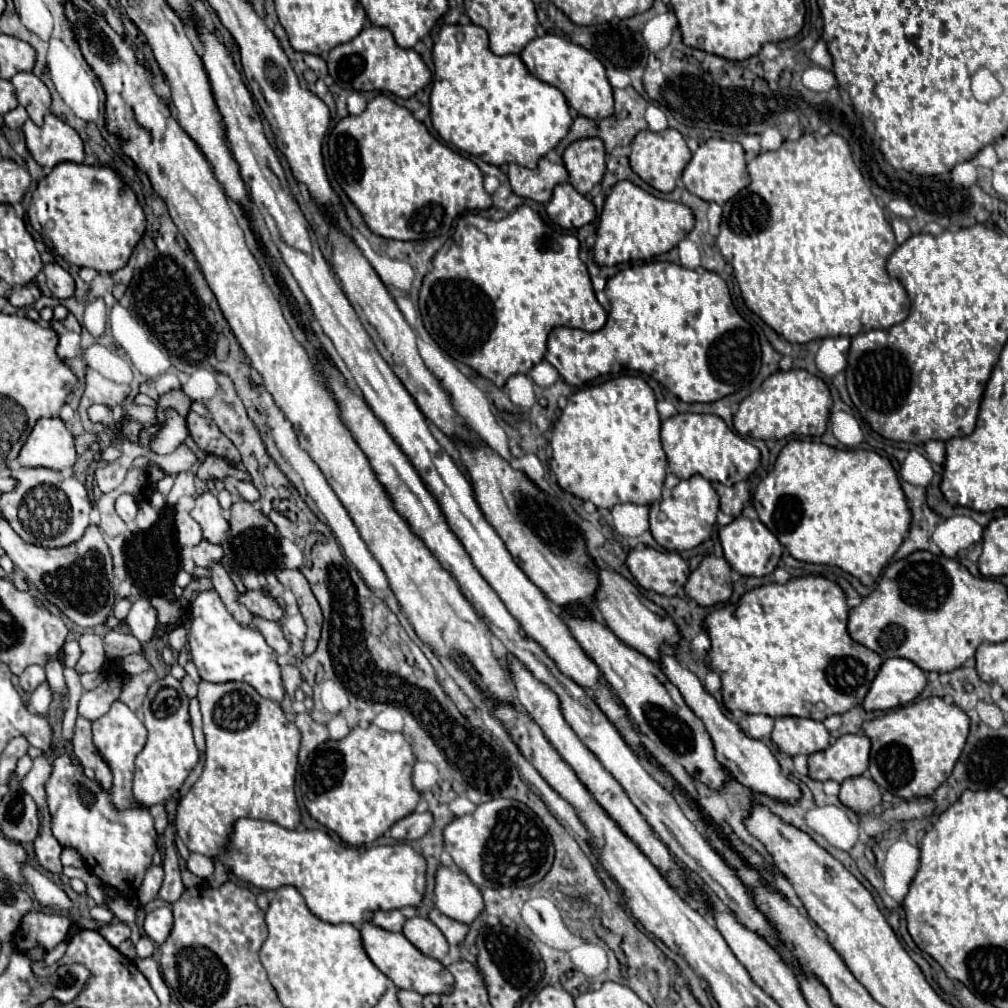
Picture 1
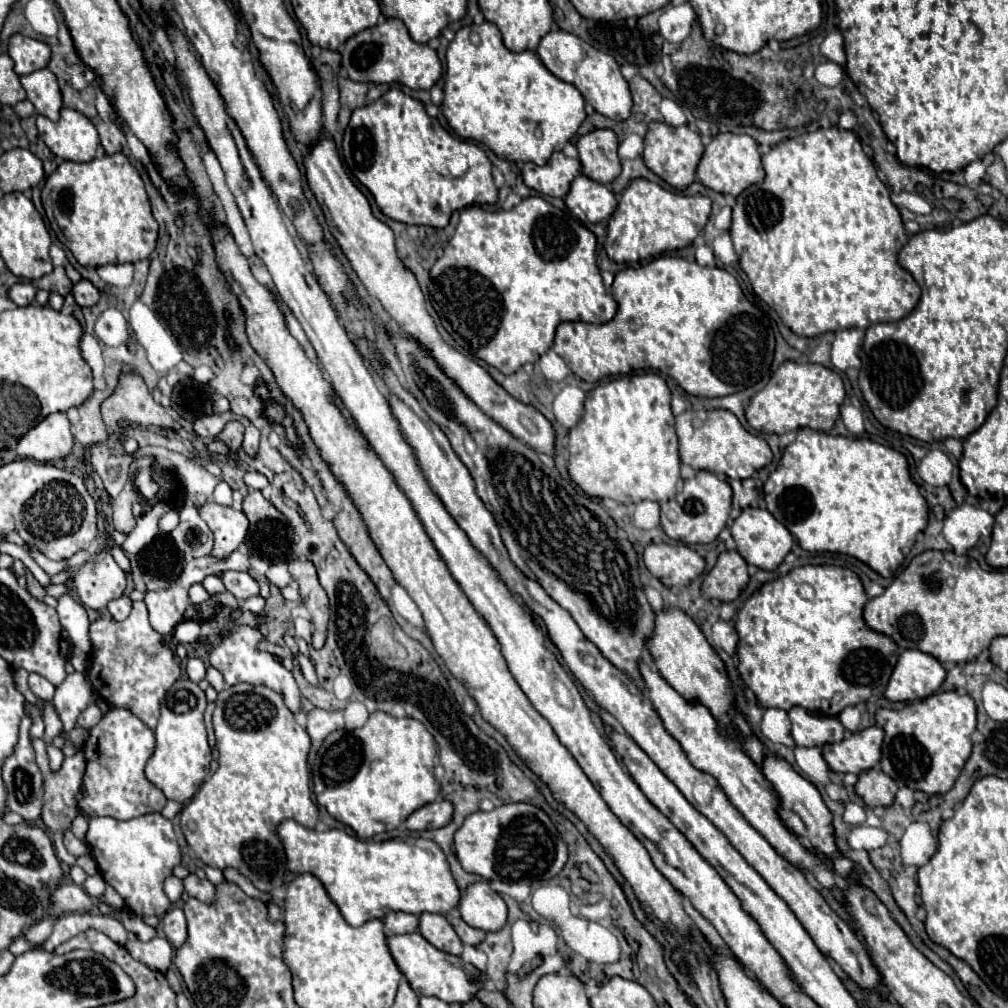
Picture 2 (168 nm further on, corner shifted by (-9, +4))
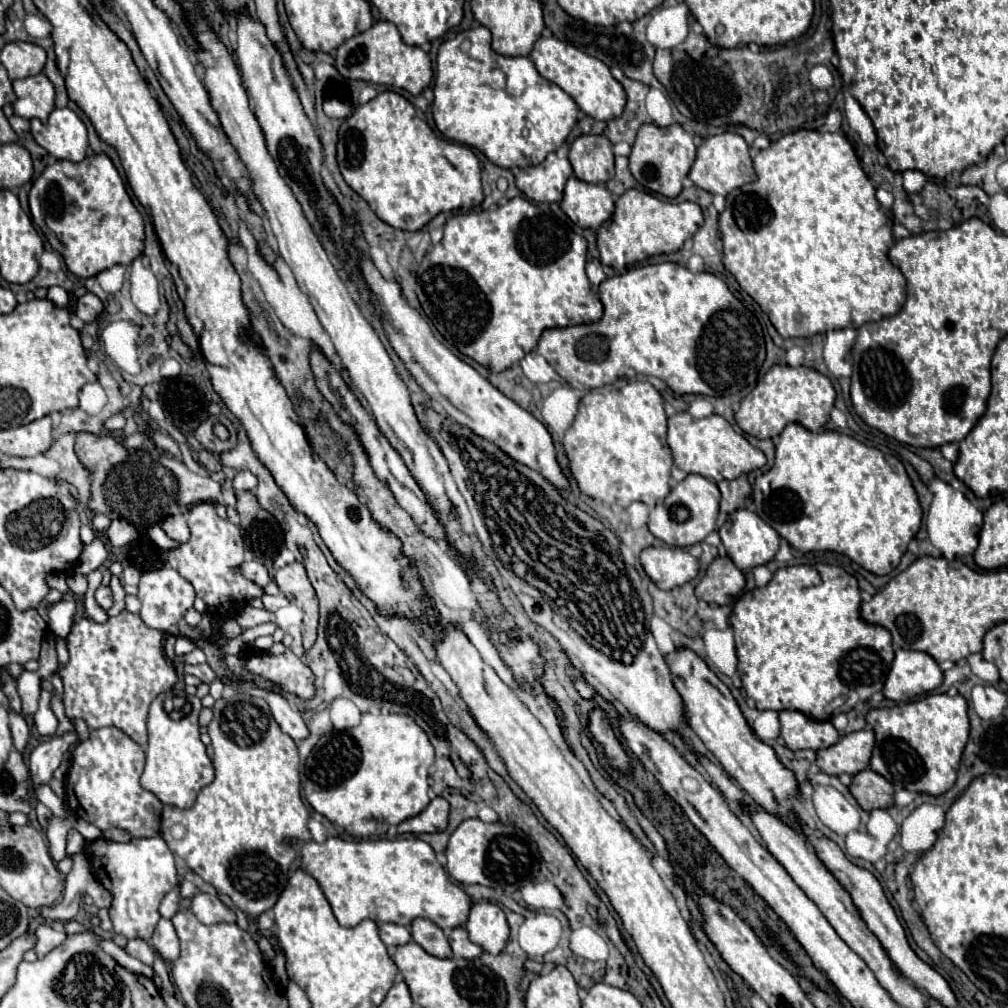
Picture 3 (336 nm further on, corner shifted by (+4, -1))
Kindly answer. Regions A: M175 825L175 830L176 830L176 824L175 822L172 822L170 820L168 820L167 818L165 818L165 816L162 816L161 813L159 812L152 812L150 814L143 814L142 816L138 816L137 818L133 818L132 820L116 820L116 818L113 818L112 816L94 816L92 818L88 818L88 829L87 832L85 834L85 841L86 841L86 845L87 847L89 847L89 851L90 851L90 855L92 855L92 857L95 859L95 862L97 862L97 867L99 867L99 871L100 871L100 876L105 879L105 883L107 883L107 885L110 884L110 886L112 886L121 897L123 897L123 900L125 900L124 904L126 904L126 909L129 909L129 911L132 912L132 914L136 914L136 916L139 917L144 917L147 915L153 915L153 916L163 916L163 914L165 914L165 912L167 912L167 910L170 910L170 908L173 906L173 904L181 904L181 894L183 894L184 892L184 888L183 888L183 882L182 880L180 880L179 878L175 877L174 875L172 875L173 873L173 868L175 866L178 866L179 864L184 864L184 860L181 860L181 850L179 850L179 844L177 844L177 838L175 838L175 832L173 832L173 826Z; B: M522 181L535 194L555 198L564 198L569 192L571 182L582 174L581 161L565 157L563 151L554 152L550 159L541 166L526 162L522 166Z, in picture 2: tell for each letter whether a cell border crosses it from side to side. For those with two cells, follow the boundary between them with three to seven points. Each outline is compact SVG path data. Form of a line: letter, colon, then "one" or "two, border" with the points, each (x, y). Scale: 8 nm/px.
A: two, border (171, 875), (161, 886), (164, 894), (172, 904)
B: one

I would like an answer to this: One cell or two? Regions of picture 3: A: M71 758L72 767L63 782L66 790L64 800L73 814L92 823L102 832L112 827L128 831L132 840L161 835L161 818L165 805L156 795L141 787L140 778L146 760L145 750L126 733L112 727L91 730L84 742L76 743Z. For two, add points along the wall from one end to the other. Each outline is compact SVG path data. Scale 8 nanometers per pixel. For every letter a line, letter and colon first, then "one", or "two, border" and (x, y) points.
A: one

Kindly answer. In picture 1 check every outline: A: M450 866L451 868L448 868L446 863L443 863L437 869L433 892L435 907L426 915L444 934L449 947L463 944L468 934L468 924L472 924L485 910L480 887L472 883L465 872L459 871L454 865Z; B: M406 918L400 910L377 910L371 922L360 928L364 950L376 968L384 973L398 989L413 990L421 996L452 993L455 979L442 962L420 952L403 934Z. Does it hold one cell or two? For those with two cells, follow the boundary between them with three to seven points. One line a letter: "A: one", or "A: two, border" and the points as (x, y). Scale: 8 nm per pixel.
A: two, border (435, 907), (445, 915), (467, 925)
B: two, border (370, 923), (390, 931), (402, 932)

